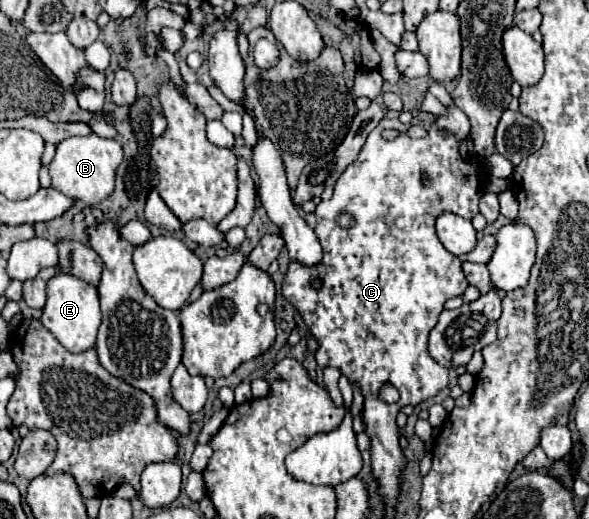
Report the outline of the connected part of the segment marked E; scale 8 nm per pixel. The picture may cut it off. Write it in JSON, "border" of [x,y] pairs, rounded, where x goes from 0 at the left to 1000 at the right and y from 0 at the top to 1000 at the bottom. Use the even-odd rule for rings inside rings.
{"border":[[[97,520],[97,528],[80,543],[80,586],[66,620],[117,674],[117,678],[141,678],[161,667],[165,636],[171,624],[171,597],[168,597],[168,566],[165,555],[148,547],[144,539]]]}

